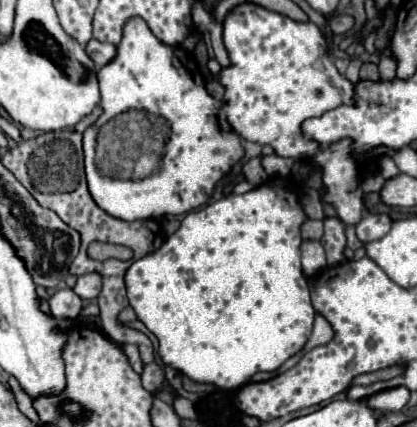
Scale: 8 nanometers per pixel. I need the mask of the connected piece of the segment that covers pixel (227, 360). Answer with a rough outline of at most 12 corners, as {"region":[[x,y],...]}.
{"region":[[281,179],[187,213],[125,275],[163,363],[235,389],[305,345]]}

